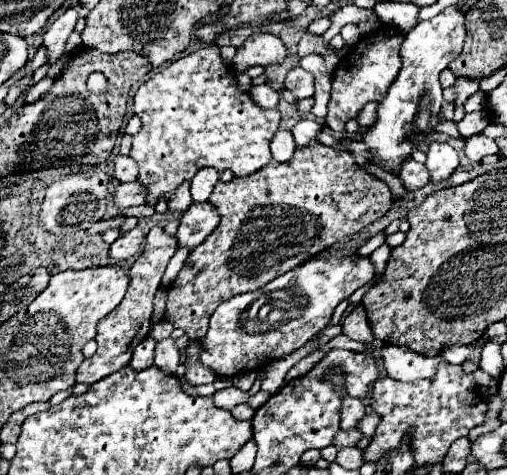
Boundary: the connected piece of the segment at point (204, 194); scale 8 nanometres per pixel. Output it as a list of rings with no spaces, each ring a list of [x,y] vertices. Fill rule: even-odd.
[[[202,168],[190,182],[190,192],[192,192],[192,200],[196,202],[206,202],[216,186],[216,182],[220,180],[218,172],[212,172],[212,168]]]

